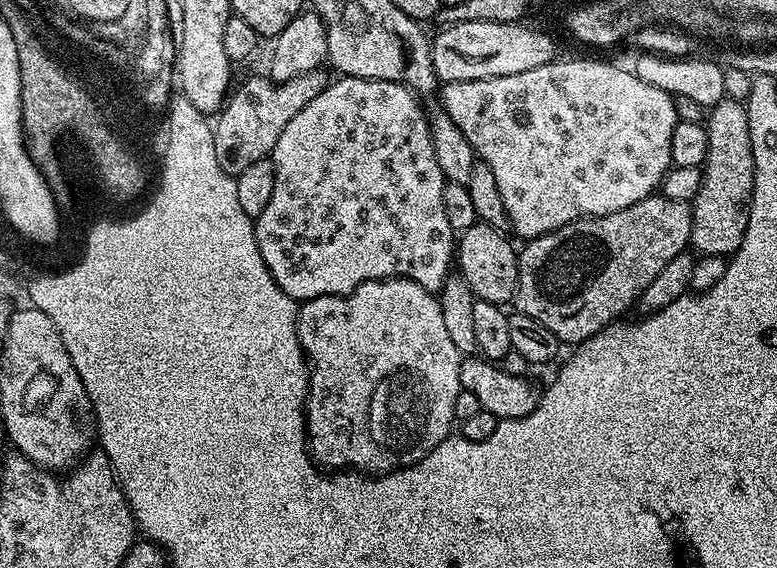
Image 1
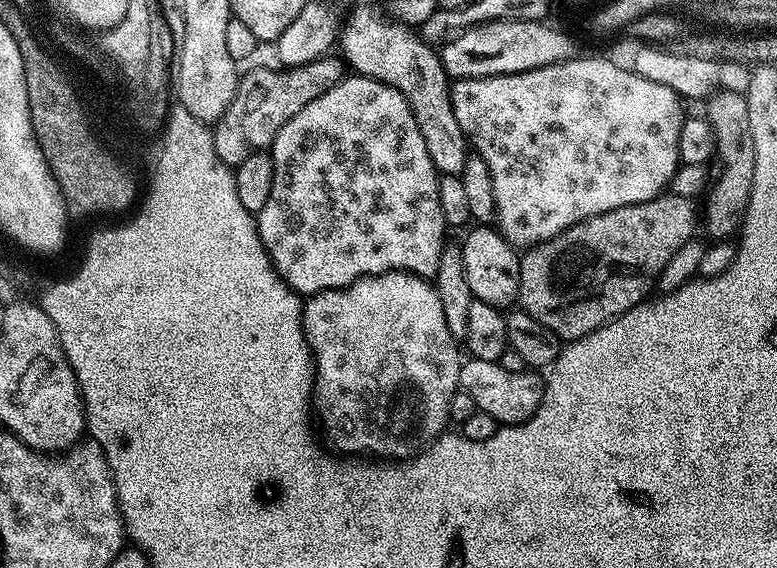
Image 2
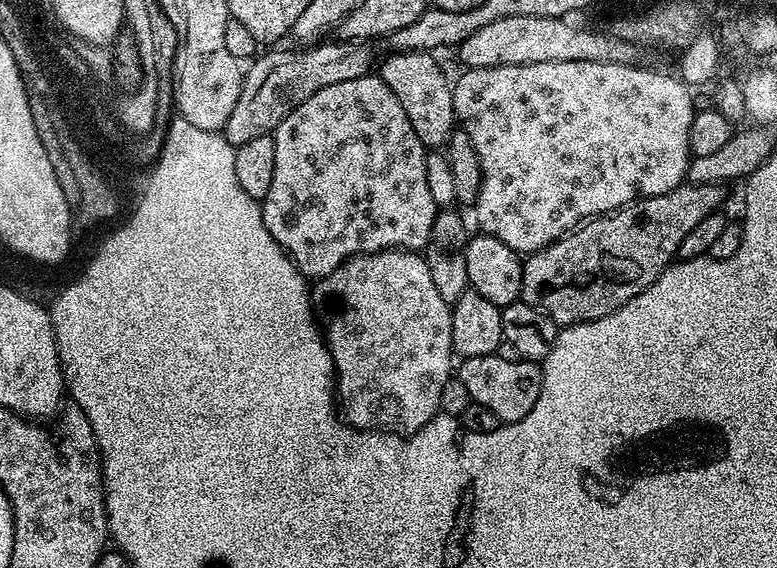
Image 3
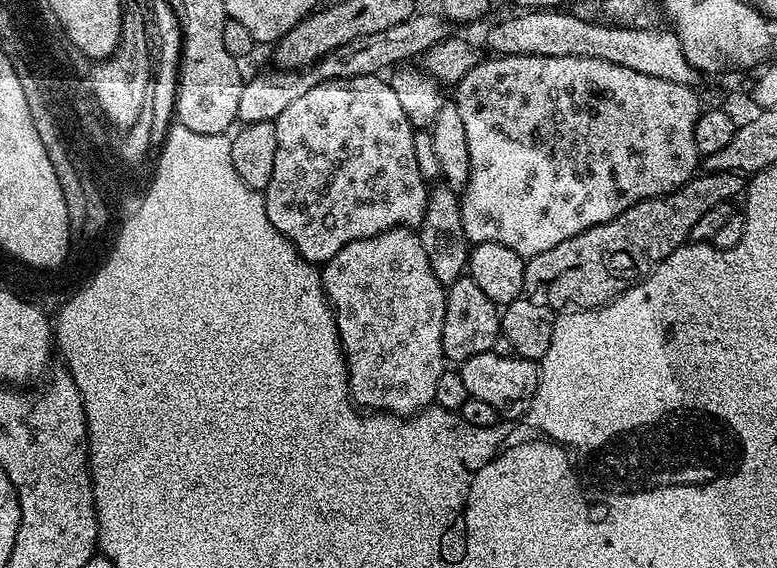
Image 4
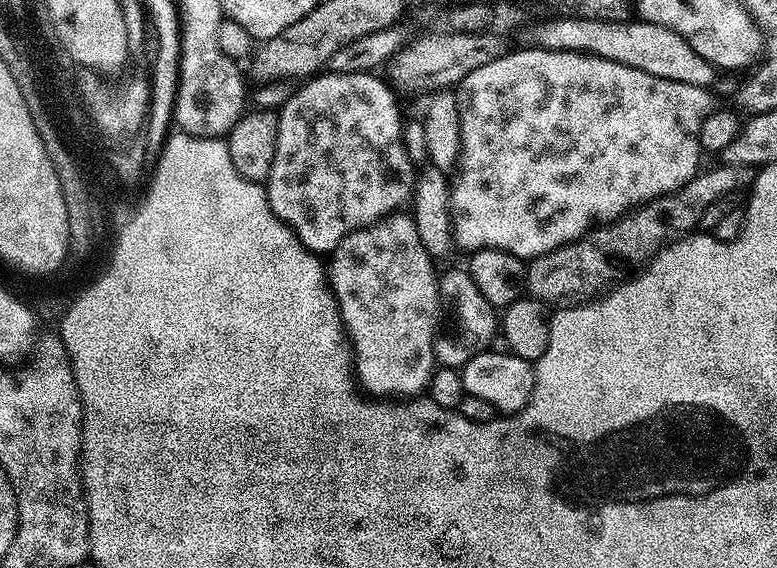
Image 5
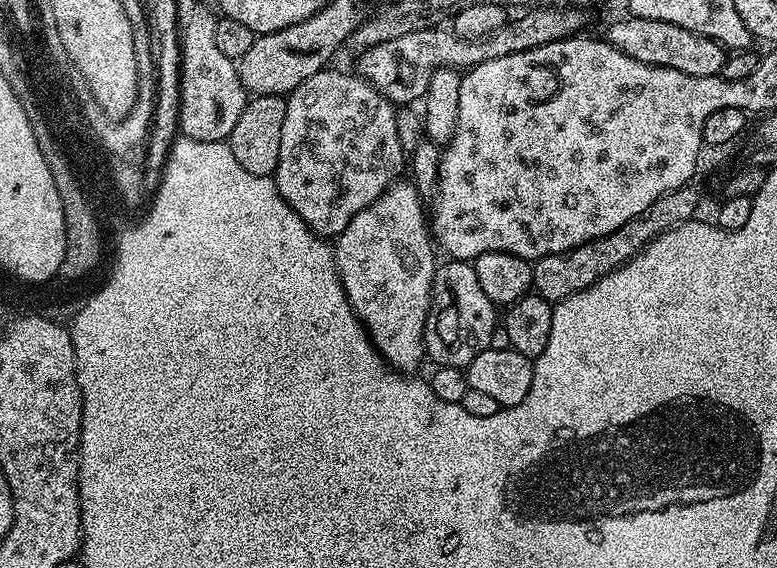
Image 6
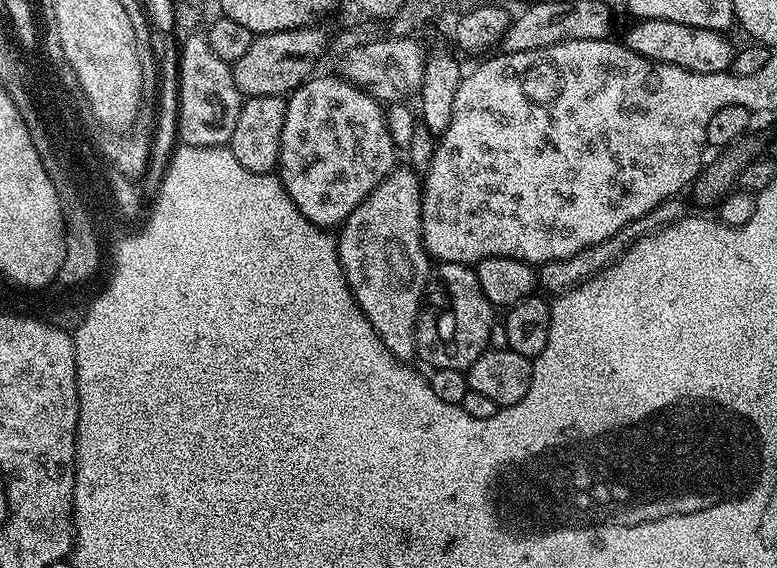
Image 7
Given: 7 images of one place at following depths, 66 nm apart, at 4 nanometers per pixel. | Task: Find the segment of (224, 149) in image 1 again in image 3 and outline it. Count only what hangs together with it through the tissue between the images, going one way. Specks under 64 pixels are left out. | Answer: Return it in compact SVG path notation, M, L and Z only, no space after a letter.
M337 39L336 44L324 43L305 47L305 52L268 50L265 56L257 55L247 65L238 102L234 102L234 110L222 130L233 146L250 142L250 138L269 135L298 105L306 102L306 98L318 94L318 90L362 78L373 71L374 60L372 64L372 52L367 43L342 39Z

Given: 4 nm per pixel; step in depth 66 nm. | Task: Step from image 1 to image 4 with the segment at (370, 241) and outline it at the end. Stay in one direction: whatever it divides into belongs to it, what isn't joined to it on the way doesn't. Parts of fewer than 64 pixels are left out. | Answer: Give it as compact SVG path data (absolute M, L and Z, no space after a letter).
M379 75L355 76L349 80L330 80L319 84L306 90L302 98L290 102L290 106L286 106L286 110L282 110L282 114L274 121L278 134L278 151L274 154L274 174L270 174L270 182L264 196L266 214L270 222L274 222L277 230L291 240L293 246L302 254L302 258L306 258L311 264L323 265L330 258L334 258L334 254L338 254L342 246L363 237L373 236L390 228L415 227L424 217L428 188L421 170L418 169L417 154L414 152L415 131L399 105L398 94L394 93L391 83L380 79L382 78Z

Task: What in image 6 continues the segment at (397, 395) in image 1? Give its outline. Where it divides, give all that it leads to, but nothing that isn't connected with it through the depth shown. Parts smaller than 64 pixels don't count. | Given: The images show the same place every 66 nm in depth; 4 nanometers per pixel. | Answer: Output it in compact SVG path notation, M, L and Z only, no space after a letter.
M401 179L390 183L377 200L350 218L349 224L335 237L334 255L336 269L352 311L359 316L376 351L397 373L412 374L419 366L420 359L423 361L426 356L424 327L428 321L428 309L432 307L432 279L438 267L438 259L430 235L426 204L420 201L423 200L422 193L411 179Z

